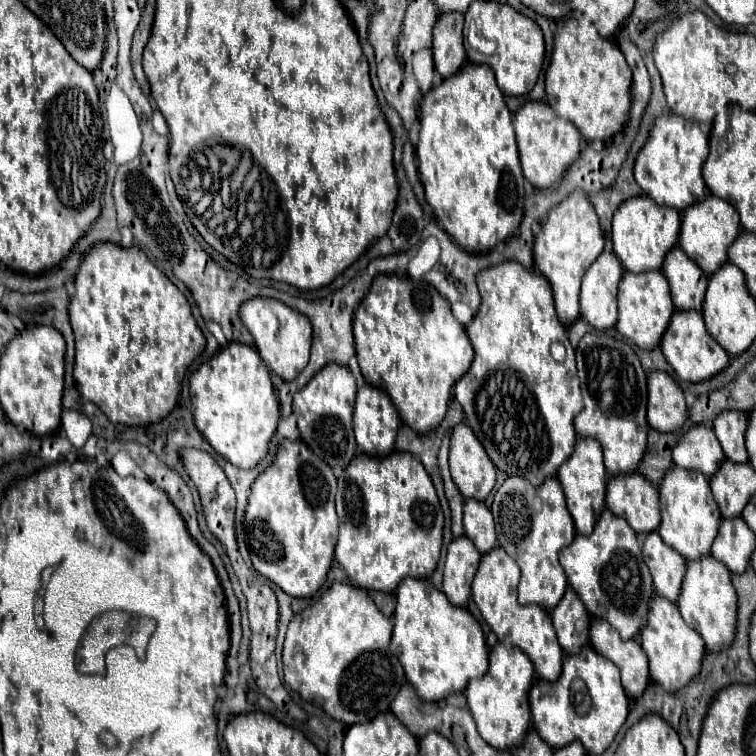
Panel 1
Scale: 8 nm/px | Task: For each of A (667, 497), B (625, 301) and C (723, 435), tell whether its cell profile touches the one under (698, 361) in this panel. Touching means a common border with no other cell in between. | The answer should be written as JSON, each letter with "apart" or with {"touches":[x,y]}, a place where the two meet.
{"A":"apart","B":{"touches":[666,328]},"C":"apart"}

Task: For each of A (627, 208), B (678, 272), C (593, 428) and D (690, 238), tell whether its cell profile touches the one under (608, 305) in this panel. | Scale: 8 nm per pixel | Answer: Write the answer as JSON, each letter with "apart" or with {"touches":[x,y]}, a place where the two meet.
{"A":{"touches":[619,260]},"B":"apart","C":{"touches":[599,331]},"D":"apart"}

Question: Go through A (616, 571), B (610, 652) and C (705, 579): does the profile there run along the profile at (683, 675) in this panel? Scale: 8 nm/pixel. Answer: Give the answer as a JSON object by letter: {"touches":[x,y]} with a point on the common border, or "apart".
{"A":{"touches":[646,614]},"B":{"touches":[645,656]},"C":{"touches":[691,625]}}

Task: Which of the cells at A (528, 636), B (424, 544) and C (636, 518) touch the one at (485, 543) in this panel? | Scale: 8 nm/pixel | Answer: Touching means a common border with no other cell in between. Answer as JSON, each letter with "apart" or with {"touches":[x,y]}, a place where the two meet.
{"A":{"touches":[489,550]},"B":"apart","C":"apart"}

